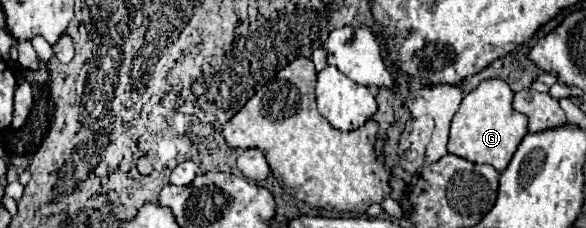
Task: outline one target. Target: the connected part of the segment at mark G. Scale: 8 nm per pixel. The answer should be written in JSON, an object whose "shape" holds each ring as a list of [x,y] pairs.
{"shape":[[[485,80],[471,90],[453,116],[447,150],[475,164],[491,164],[497,172],[503,172],[513,158],[517,146],[527,134],[527,116],[513,110],[513,92],[503,80]]]}

